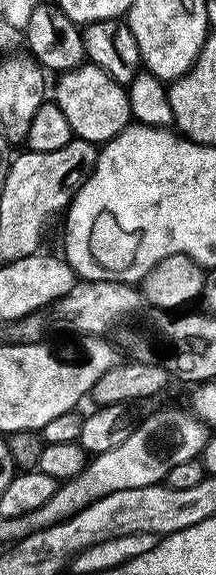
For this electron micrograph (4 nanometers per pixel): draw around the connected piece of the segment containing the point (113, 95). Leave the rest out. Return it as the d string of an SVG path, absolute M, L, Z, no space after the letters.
M83 63L61 74L57 80L58 87L55 91L53 88L52 97L58 102L60 111L64 111L77 140L105 143L132 124L129 92L100 67Z

